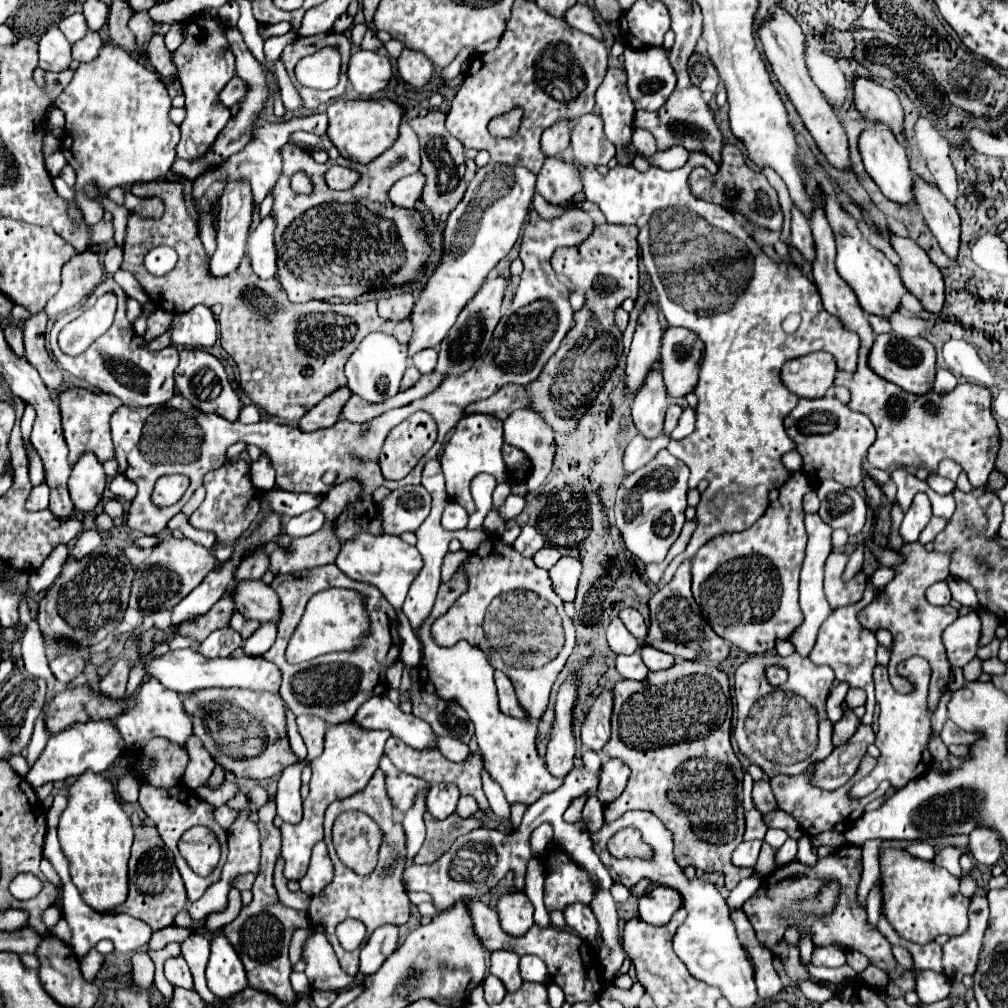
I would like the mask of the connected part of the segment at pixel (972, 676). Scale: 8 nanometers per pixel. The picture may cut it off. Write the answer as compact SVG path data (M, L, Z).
M974 657L966 667L964 667L964 679L966 681L976 681L982 673L982 661L978 657Z

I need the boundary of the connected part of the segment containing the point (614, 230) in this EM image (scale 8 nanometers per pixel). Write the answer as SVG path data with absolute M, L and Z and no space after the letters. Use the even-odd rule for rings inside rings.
M598 225L594 229L594 233L580 245L570 247L570 249L556 249L554 257L552 257L552 267L556 273L560 273L560 277L564 277L566 281L574 283L576 287L586 287L586 297L588 297L588 307L584 307L584 311L576 313L574 319L574 327L568 331L568 335L564 337L560 349L552 355L552 361L546 363L544 371L540 373L540 377L522 387L522 385L504 385L496 395L484 399L484 401L476 401L472 405L468 405L464 409L464 417L472 415L472 413L490 413L498 419L506 419L512 411L522 409L522 407L532 407L536 411L540 411L540 415L550 423L550 427L556 433L570 433L576 427L576 421L582 417L586 405L596 397L598 389L602 387L602 383L610 377L612 369L618 363L618 355L622 355L622 333L614 323L614 311L616 307L624 301L624 299L636 299L638 297L638 241L636 241L638 229L636 227L626 227L626 225Z

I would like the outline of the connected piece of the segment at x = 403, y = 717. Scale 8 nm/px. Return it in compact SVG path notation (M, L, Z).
M386 695L368 699L356 715L350 719L362 729L390 729L394 737L402 739L410 747L434 747L434 731L426 721L404 713Z

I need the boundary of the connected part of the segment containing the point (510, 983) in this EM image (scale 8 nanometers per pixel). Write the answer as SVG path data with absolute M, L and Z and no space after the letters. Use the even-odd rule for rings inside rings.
M494 951L490 959L490 973L496 975L508 993L514 993L522 985L522 977L518 971L518 955L512 951Z

